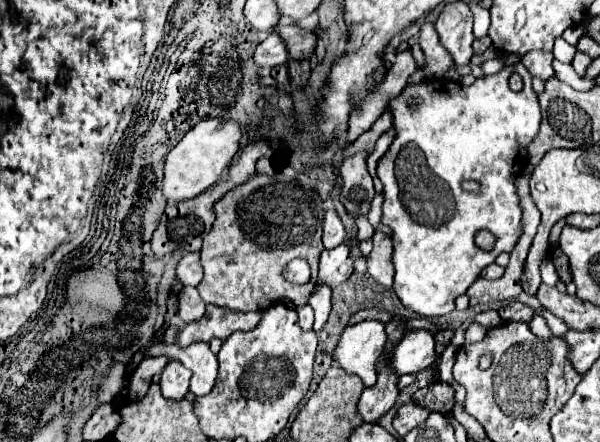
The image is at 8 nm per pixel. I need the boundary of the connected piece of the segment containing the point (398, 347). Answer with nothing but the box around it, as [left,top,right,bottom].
[390,331,436,375]

